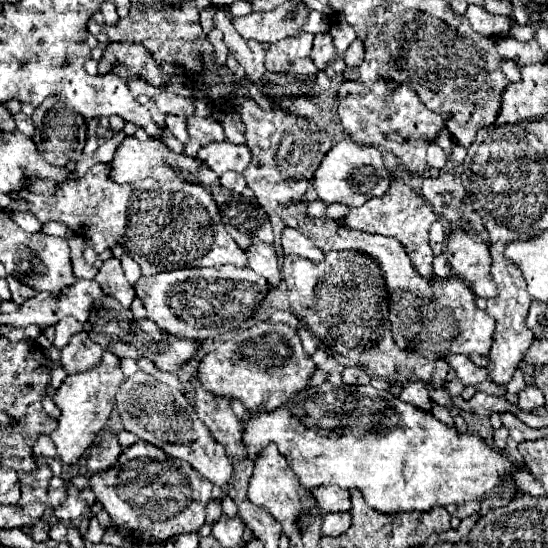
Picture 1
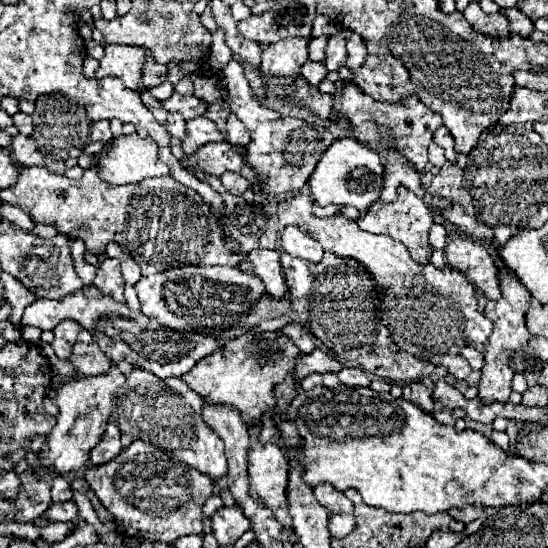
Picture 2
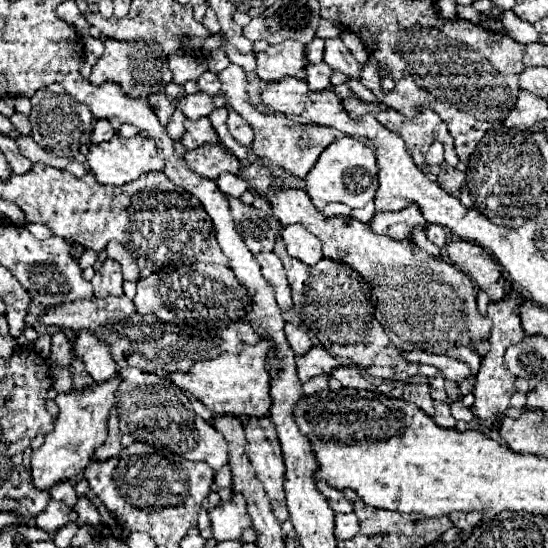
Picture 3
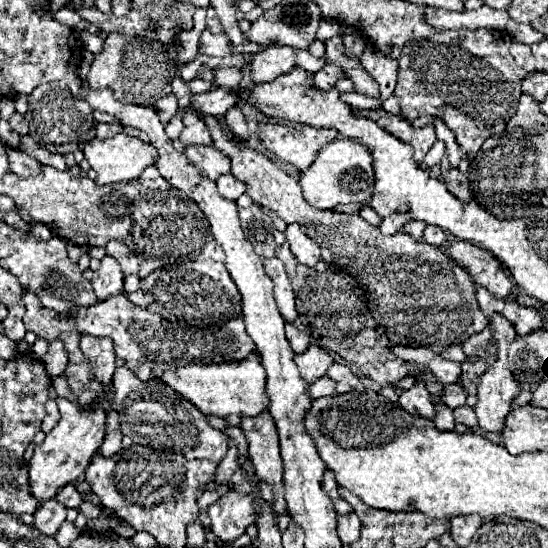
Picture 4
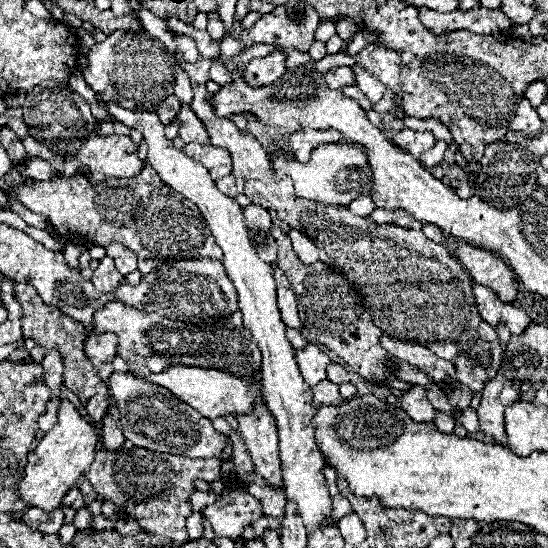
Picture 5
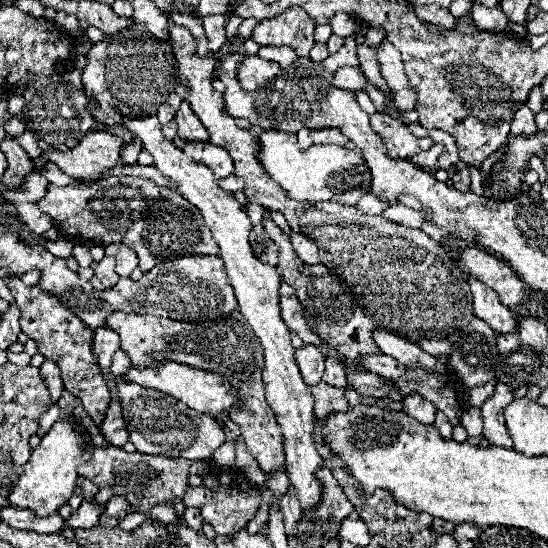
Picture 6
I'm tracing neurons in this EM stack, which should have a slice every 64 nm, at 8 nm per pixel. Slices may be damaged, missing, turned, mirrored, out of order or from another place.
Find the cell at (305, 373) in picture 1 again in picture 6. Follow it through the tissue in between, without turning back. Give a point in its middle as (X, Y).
(200, 390)

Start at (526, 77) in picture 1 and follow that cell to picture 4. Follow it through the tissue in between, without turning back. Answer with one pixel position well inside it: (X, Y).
(529, 116)

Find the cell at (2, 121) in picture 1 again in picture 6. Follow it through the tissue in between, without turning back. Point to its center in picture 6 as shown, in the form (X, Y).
(19, 162)

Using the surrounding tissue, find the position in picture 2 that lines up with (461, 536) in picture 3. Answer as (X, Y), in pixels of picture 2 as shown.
(461, 536)

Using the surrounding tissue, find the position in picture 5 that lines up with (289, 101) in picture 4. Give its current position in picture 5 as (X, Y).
(289, 101)

